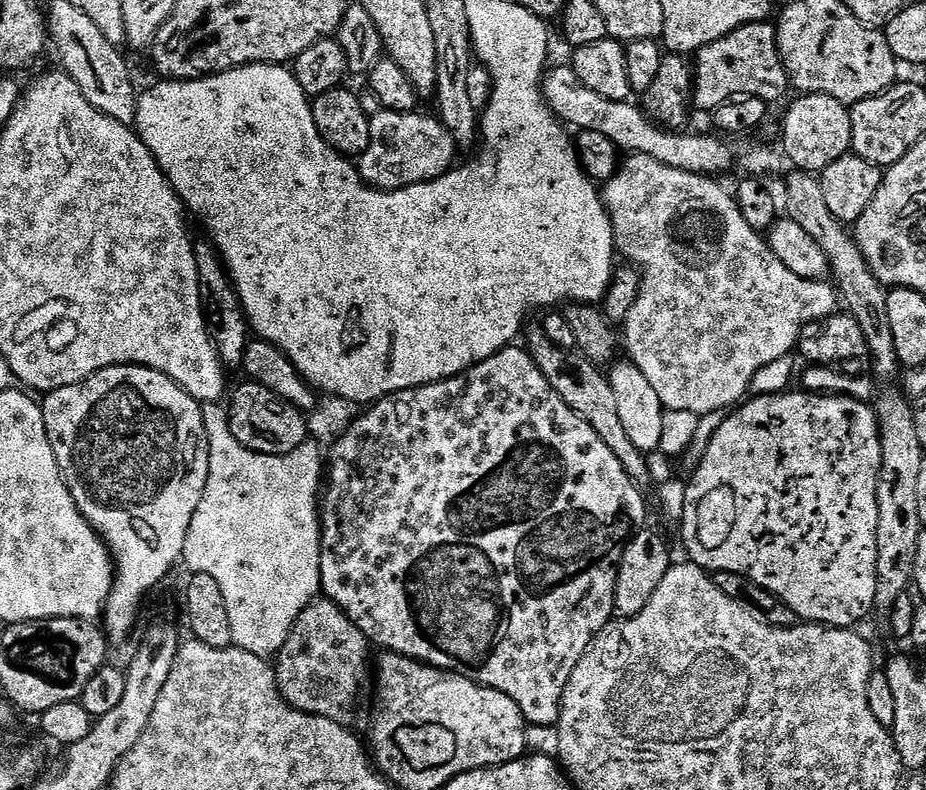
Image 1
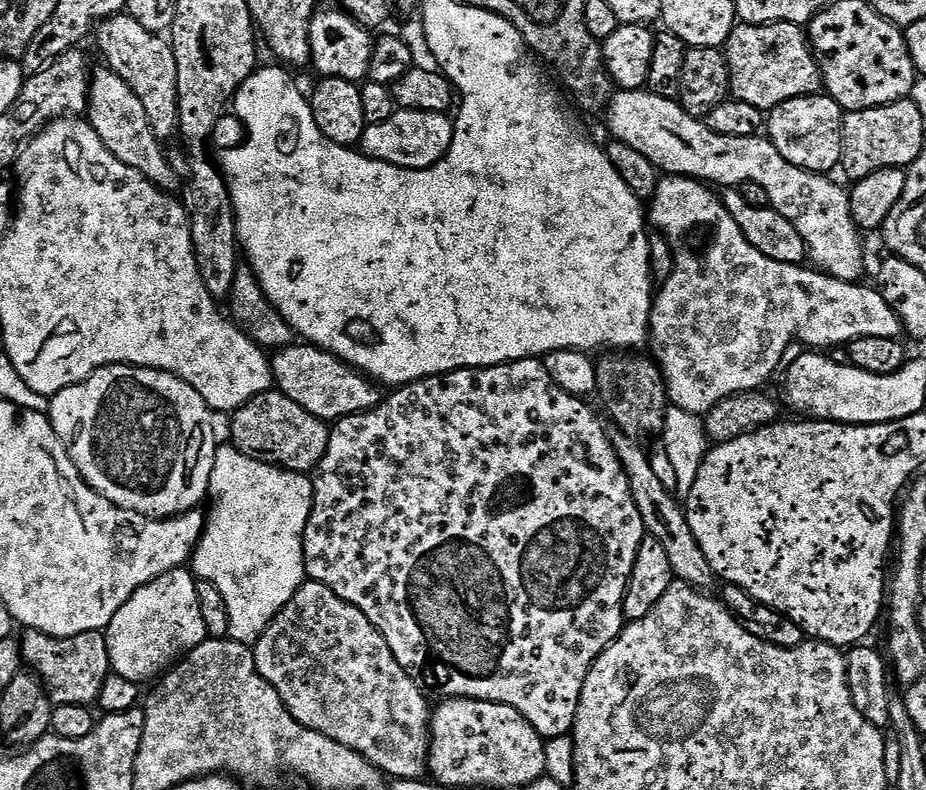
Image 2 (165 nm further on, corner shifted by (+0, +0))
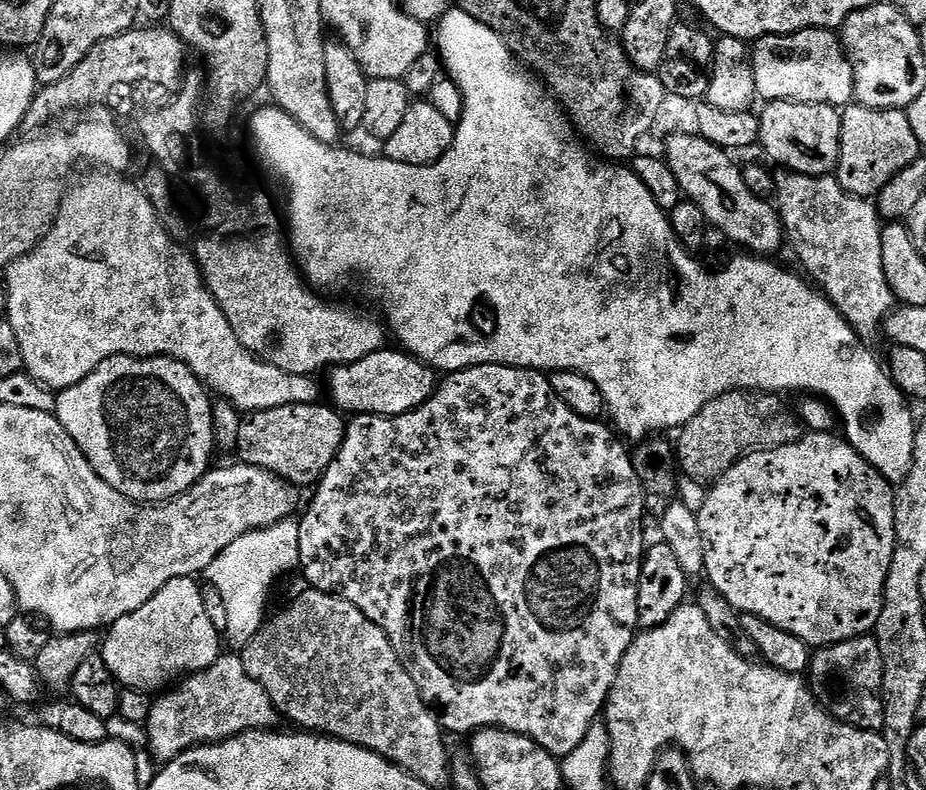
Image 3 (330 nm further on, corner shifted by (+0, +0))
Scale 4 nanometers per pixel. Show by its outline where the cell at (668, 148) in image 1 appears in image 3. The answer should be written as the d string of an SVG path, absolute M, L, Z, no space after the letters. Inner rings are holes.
M785 171L783 175L776 182L774 204L784 223L787 243L800 259L799 267L844 315L857 338L875 345L875 340L881 339L884 321L898 304L886 282L886 270L882 270L882 217L875 203L851 196L832 174L804 176Z

